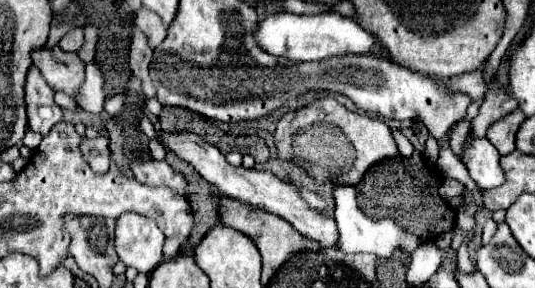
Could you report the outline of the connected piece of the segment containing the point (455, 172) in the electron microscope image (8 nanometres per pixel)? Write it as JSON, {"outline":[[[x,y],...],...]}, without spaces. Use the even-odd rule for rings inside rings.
{"outline":[[[450,149],[440,151],[438,167],[440,167],[440,171],[442,171],[446,177],[450,177],[450,179],[456,179],[456,181],[464,183],[468,191],[470,191],[470,187],[472,187],[472,185],[476,185],[476,183],[470,179],[468,171],[464,169],[464,163],[462,163],[462,161],[458,161]]]}

